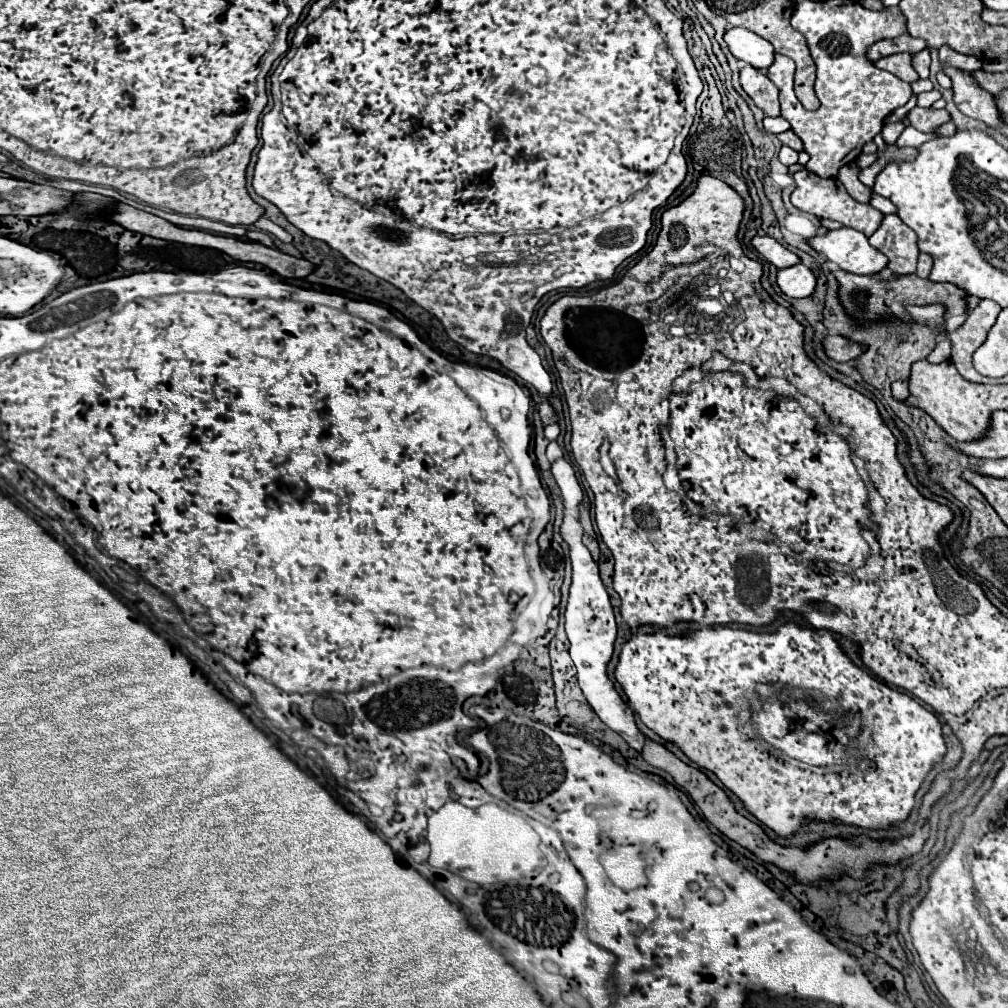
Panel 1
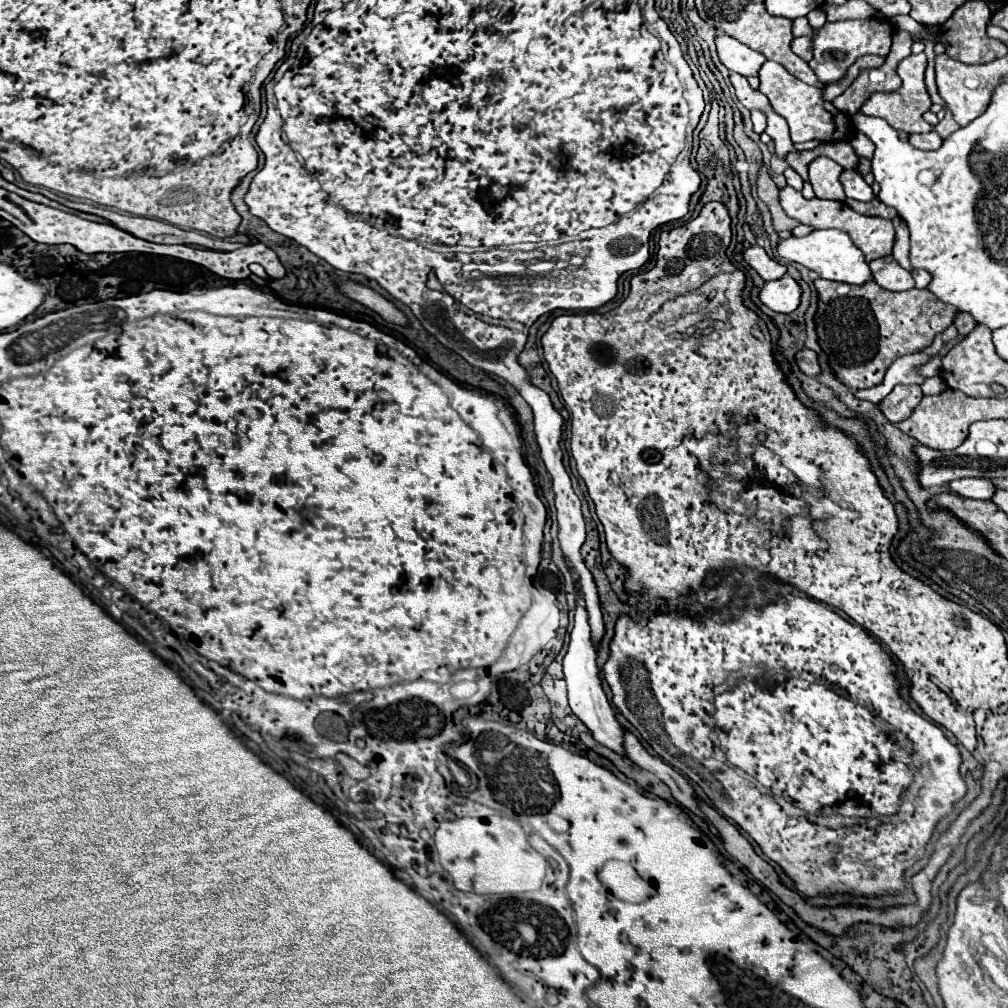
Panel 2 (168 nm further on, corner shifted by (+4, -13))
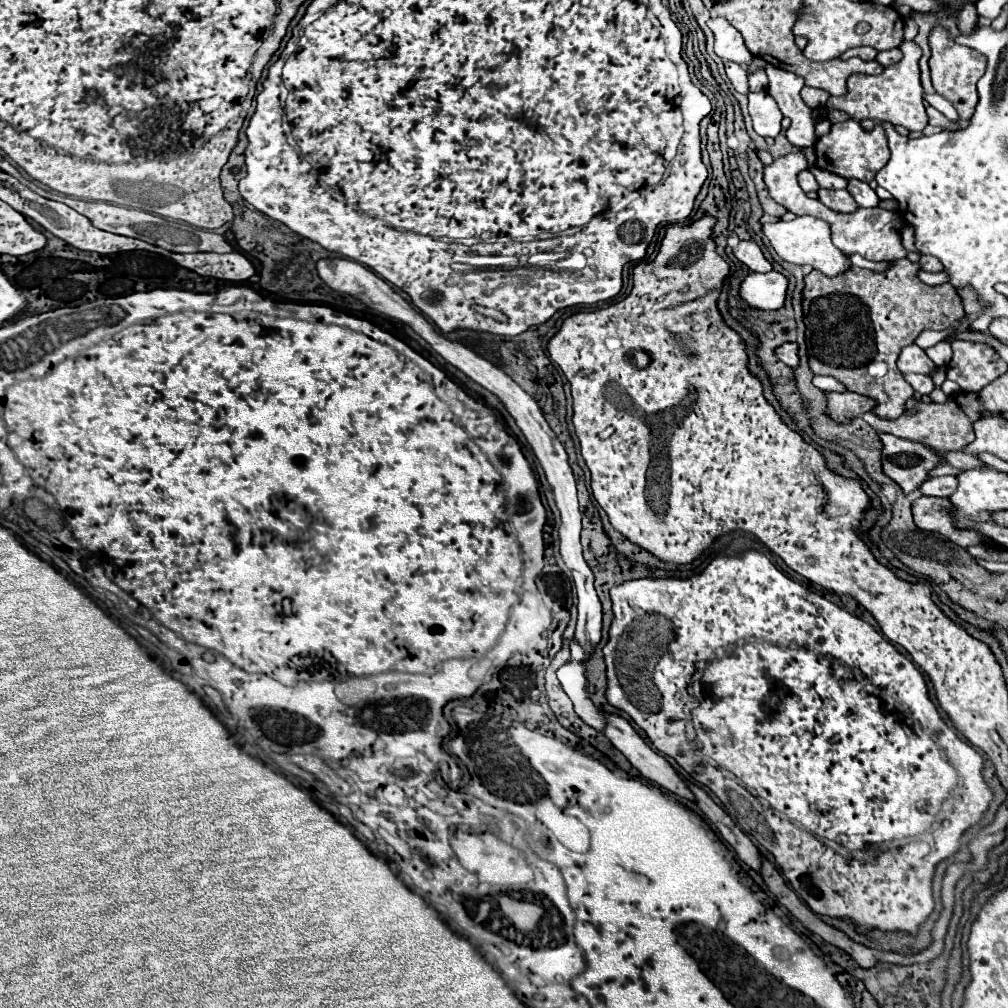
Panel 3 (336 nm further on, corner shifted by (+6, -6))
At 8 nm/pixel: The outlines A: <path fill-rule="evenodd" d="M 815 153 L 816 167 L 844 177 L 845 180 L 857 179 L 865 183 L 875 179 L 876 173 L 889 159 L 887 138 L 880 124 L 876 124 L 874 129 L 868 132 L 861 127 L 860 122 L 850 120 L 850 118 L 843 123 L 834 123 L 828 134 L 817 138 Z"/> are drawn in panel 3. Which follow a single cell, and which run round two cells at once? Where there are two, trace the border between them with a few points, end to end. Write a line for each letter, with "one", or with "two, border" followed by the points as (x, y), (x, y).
A: one

